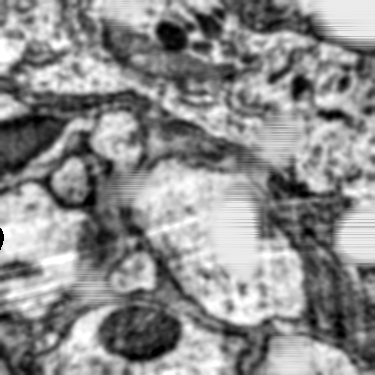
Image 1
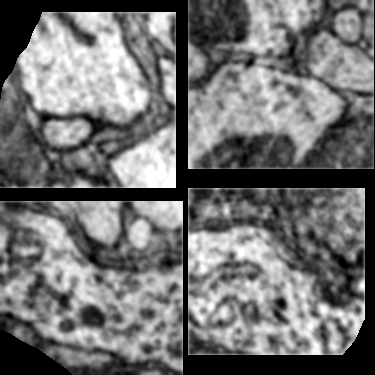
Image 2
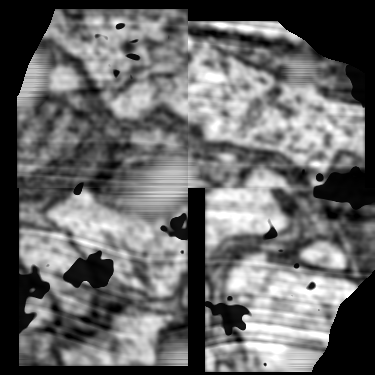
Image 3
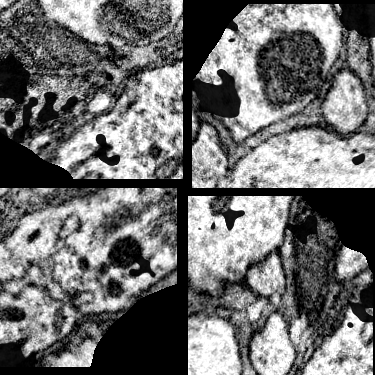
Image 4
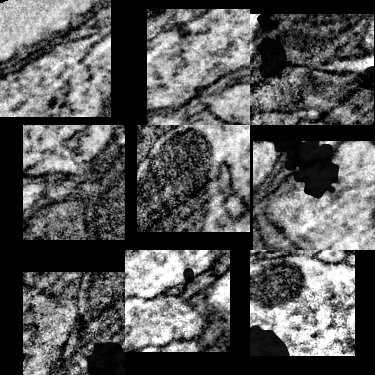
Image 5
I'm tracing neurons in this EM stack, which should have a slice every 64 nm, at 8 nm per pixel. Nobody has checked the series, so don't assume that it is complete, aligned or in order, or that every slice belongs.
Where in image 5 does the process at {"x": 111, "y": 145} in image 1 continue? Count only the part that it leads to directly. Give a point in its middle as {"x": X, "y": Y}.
{"x": 248, "y": 103}

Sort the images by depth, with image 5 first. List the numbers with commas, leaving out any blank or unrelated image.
5, 3, 2, 4, 1

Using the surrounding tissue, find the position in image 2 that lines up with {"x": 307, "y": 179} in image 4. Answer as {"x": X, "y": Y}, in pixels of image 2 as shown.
{"x": 239, "y": 122}

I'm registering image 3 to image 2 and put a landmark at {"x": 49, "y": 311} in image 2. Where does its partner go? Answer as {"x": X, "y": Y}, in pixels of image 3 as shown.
{"x": 317, "y": 102}

